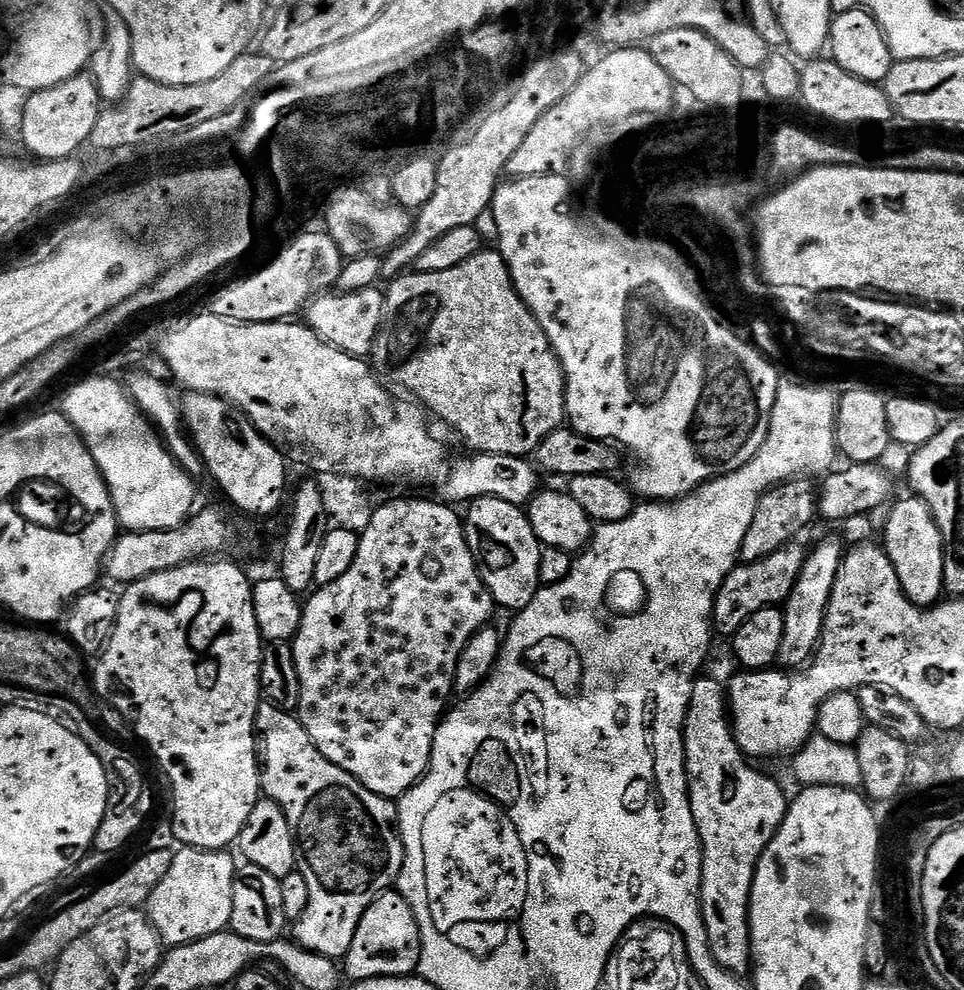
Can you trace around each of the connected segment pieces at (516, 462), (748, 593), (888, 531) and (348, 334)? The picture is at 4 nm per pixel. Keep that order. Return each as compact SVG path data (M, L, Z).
M493 452L468 455L472 456L458 461L452 469L449 467L443 473L439 481L441 484L440 493L438 493L441 501L452 506L464 506L471 501L479 500L482 496L489 496L490 498L502 498L502 502L527 506L532 497L541 491L542 476L531 459Z
M800 542L787 544L782 550L770 554L765 560L758 562L737 563L732 573L724 579L716 595L712 623L715 631L725 638L736 635L736 631L743 626L750 614L758 614L758 610L775 608L787 601L788 595L794 590L798 574L804 565L806 548Z
M915 494L909 497L909 500L891 505L892 513L884 524L882 547L894 566L894 574L898 574L898 582L908 601L920 608L931 608L941 603L945 595L944 539L928 503Z
M379 287L363 288L357 292L321 294L308 305L306 323L315 330L327 344L334 345L351 356L367 357L372 344L380 334L380 324L384 321L385 293Z

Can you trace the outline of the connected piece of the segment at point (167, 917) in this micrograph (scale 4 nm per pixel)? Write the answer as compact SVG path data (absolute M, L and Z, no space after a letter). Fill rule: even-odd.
M187 846L176 852L166 878L158 882L146 905L146 915L165 945L189 944L223 932L231 925L234 878L238 867L237 857L232 854L228 850L211 852Z

